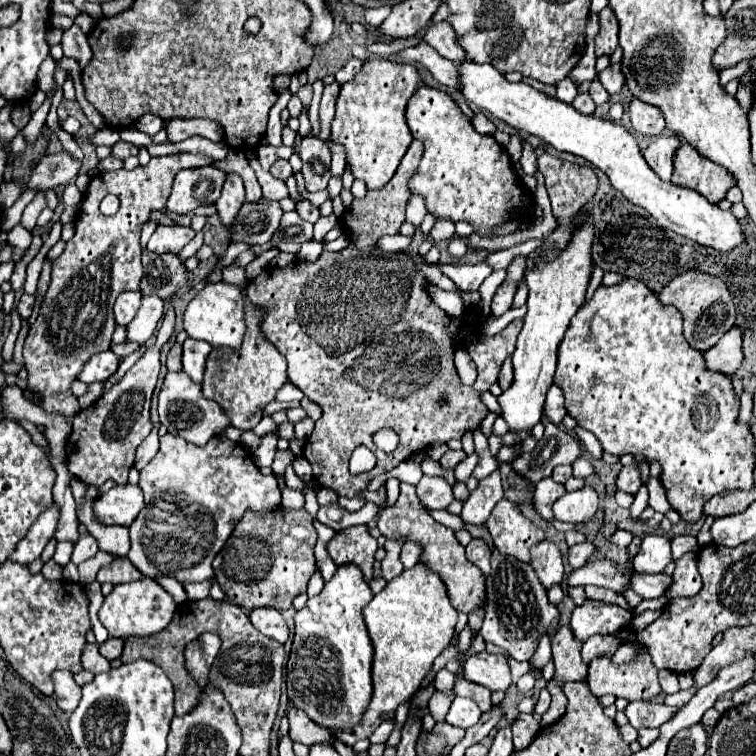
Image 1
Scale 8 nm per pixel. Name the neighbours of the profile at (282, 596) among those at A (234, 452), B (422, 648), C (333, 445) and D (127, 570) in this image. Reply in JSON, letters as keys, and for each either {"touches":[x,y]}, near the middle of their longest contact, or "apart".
{"A":{"touches":[233,529]},"B":"apart","C":"apart","D":"apart"}

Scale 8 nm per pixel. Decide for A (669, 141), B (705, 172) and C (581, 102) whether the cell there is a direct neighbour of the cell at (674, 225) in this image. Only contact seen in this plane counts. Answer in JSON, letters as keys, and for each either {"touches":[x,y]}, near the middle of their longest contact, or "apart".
{"A":{"touches":[653,169]},"B":{"touches":[694,190]},"C":{"touches":[580,111]}}

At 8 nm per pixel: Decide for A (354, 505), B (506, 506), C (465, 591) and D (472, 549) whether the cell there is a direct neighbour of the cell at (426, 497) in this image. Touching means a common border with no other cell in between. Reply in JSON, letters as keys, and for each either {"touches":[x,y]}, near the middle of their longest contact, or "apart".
{"A":"apart","B":"apart","C":{"touches":[419,499]},"D":"apart"}

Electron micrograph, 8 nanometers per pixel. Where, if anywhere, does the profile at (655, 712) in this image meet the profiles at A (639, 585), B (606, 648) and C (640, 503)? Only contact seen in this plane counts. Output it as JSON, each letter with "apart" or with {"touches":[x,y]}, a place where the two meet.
{"A":"apart","B":"apart","C":"apart"}

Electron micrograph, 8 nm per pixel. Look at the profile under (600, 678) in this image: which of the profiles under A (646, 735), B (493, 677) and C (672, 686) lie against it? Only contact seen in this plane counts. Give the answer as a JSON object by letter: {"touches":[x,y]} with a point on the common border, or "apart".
{"A":"apart","B":"apart","C":{"touches":[659,682]}}

